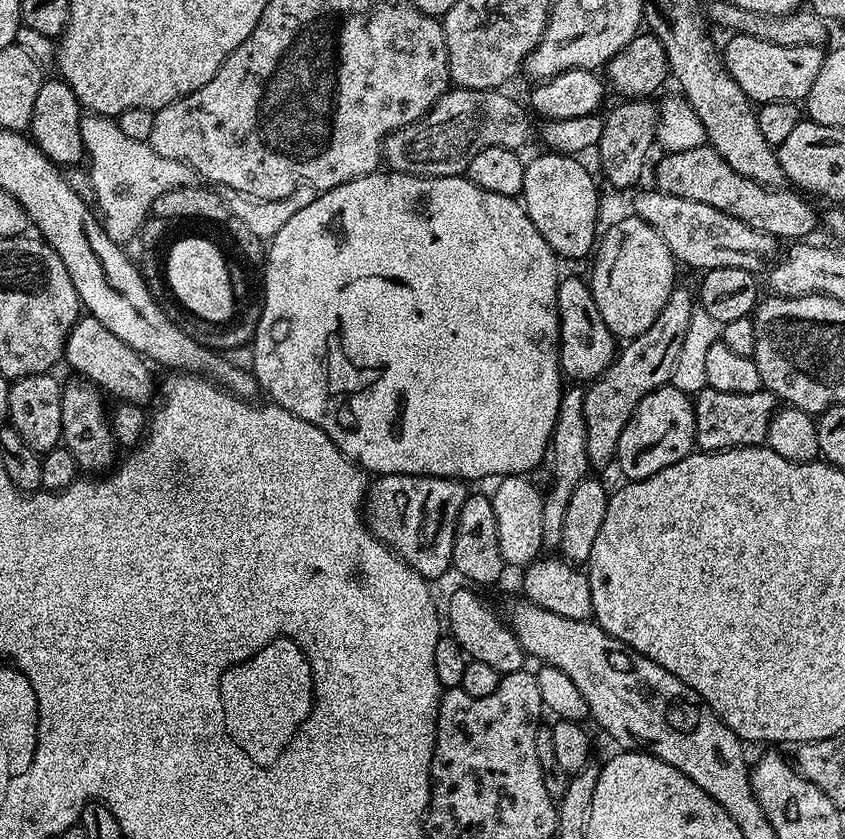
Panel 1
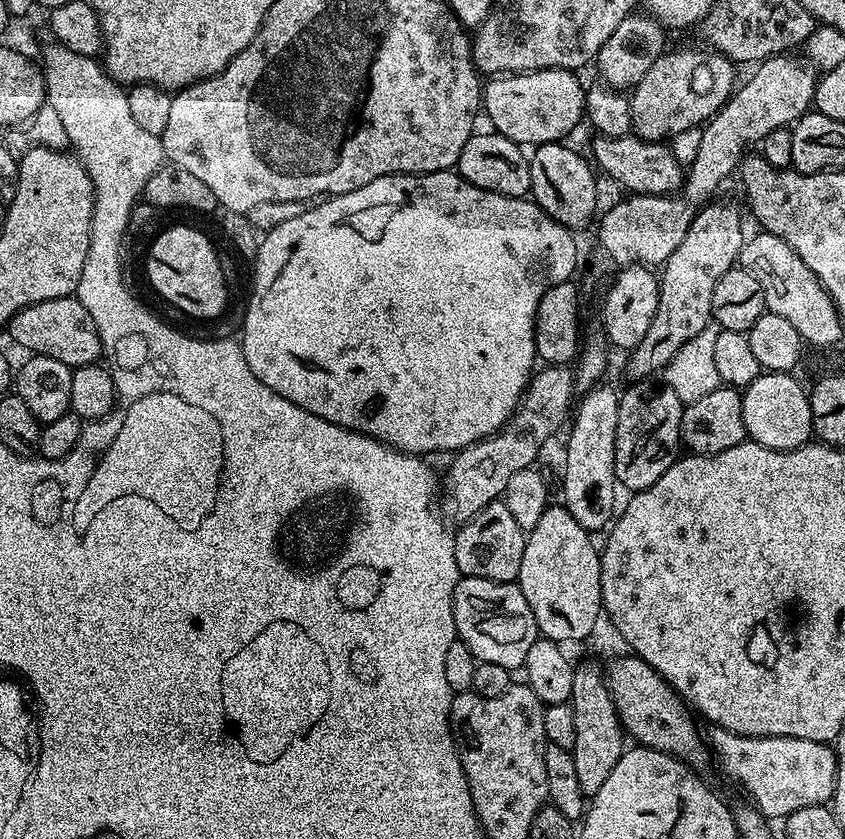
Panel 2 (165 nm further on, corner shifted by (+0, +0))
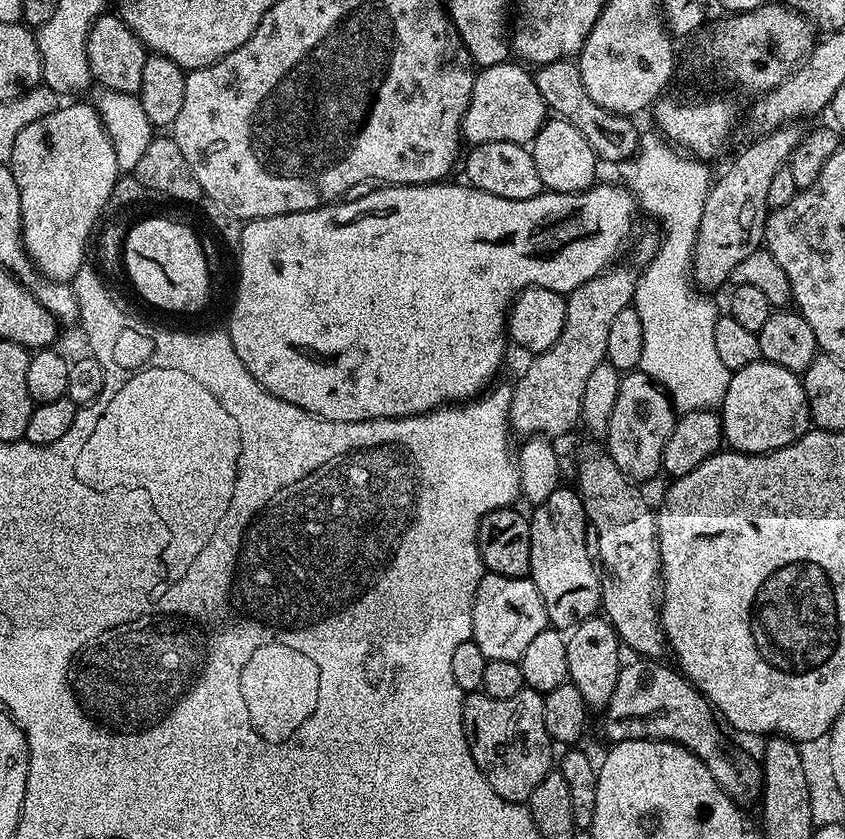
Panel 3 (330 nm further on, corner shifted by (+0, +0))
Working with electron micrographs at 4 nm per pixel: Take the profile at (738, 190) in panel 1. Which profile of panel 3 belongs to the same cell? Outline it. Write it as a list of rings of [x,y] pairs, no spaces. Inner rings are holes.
[[[559,60],[541,64],[535,69],[534,75],[538,94],[542,94],[545,104],[559,119],[570,122],[570,126],[574,126],[574,130],[578,130],[582,138],[586,138],[586,142],[590,142],[597,158],[601,161],[619,162],[633,156],[638,147],[638,131],[632,125],[635,123],[629,117],[602,110],[602,106],[598,106],[598,102],[594,102],[590,94],[586,94],[586,86],[582,86],[579,63]]]

